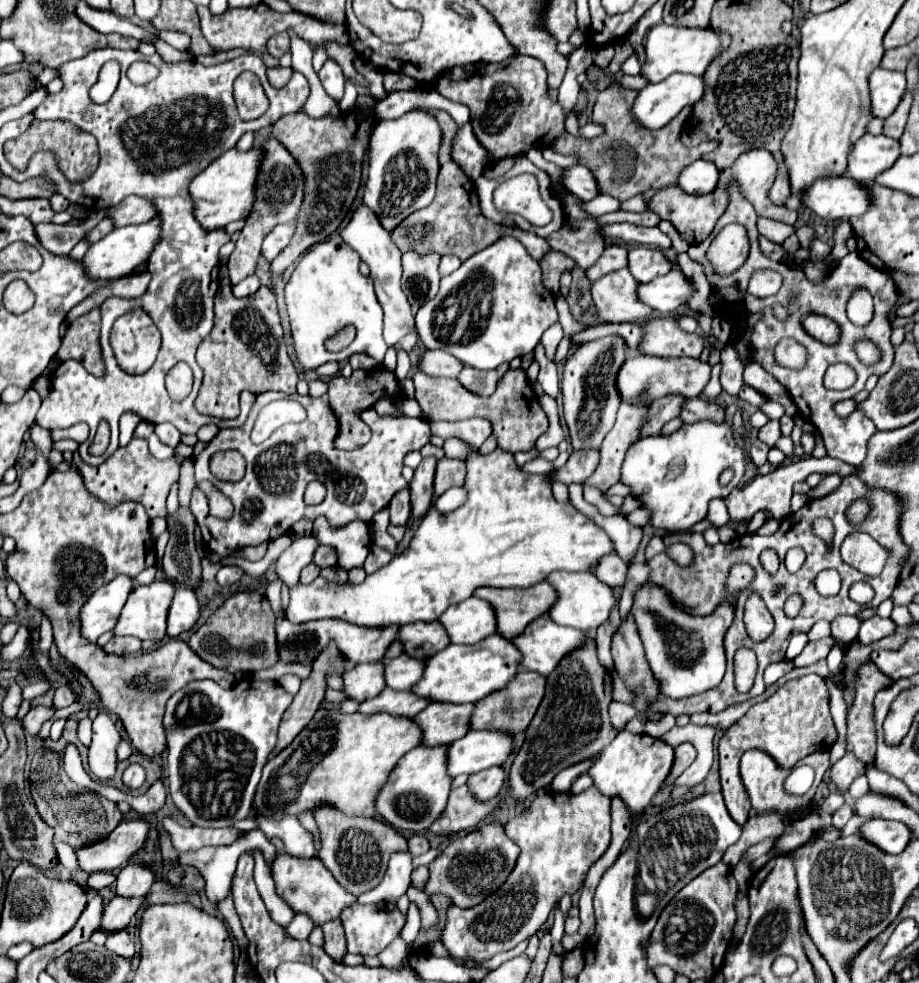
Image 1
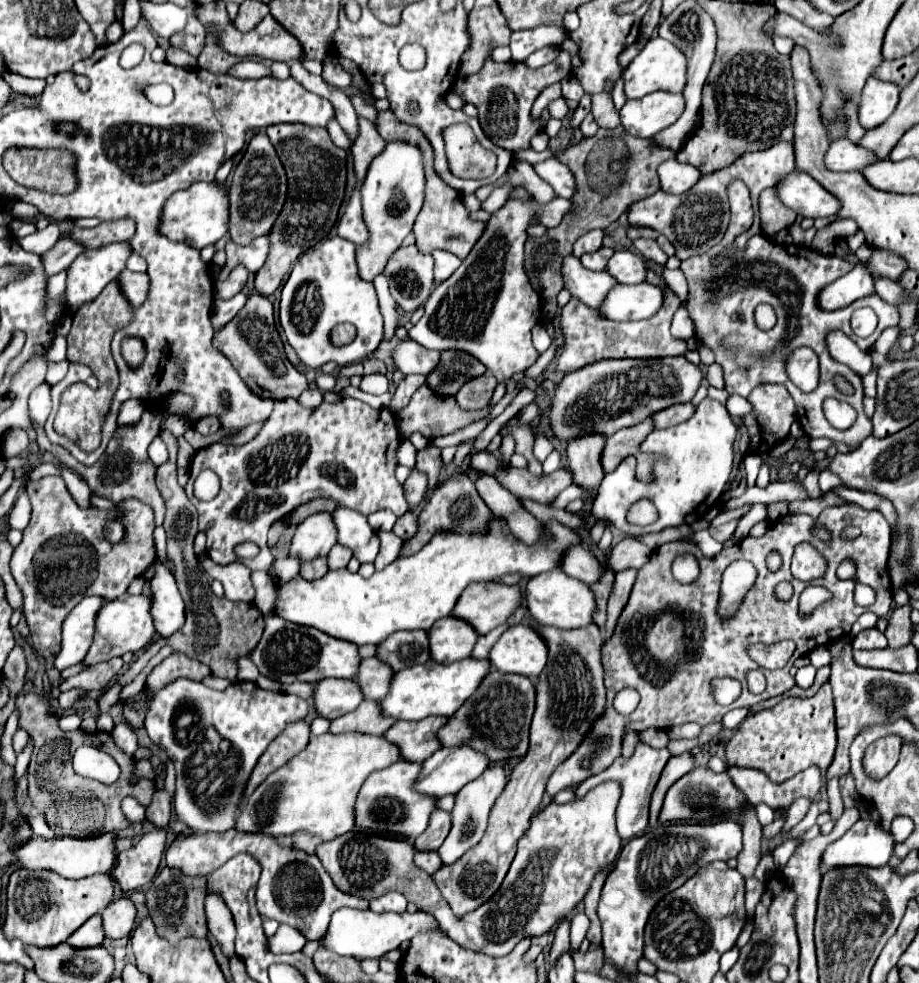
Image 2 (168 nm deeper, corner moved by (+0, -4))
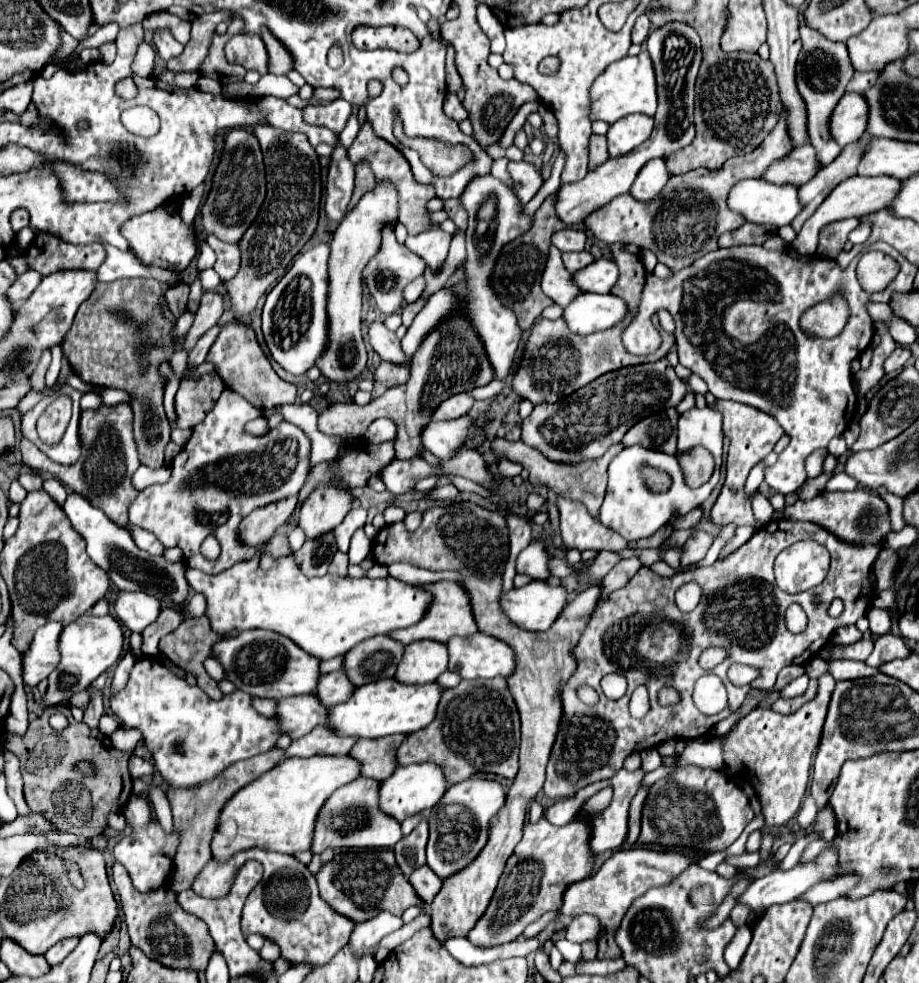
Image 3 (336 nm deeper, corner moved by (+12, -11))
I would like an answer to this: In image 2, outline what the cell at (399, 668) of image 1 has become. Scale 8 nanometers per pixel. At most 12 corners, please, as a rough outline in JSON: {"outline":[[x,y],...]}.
{"outline":[[378,657],[362,659],[356,681],[366,699],[382,699],[394,673]]}

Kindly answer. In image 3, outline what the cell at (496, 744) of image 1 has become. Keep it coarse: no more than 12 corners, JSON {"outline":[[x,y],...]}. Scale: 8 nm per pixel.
{"outline":[[434,762],[398,766],[378,806],[398,822],[436,806],[446,778]]}

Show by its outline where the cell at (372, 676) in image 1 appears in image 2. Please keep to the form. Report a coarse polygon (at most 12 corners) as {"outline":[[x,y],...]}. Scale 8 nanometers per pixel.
{"outline":[[322,679],[316,711],[336,719],[354,711],[362,687],[354,679]]}

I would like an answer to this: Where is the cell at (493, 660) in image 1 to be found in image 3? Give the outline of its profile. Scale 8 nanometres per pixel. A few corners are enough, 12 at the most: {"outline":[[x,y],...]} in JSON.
{"outline":[[386,678],[328,710],[336,736],[412,734],[442,688]]}

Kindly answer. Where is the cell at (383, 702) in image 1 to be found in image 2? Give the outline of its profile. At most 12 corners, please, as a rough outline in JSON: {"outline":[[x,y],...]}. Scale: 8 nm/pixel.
{"outline":[[374,699],[334,719],[330,731],[382,735],[394,725]]}

